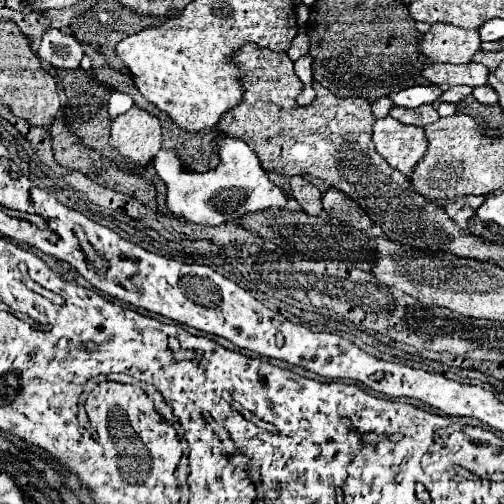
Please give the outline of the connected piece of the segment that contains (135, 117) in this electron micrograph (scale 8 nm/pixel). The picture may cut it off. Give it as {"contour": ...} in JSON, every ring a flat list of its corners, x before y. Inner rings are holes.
{"contour":[[133,106,129,112,113,120,109,144,123,158,145,166,161,148,159,120,145,110]]}

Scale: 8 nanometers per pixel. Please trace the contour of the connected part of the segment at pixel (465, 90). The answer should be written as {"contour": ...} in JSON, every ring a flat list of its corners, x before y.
{"contour":[[451,86,447,92,443,92,443,96,439,96,439,102,459,102,459,100,463,100,465,96,469,96,473,92,473,88,469,88,469,86]]}

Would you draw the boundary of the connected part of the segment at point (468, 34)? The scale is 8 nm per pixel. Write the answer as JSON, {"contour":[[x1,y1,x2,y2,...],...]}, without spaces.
{"contour":[[435,22,425,34,421,34,417,48,431,60,431,64,467,64,481,48,481,38,477,30]]}

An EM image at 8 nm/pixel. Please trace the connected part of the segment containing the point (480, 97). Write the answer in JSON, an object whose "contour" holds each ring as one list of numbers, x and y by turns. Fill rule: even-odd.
{"contour":[[485,84,485,86,475,88,475,100,481,104,487,104,487,106,495,106,499,98,497,98,497,92,489,84]]}

